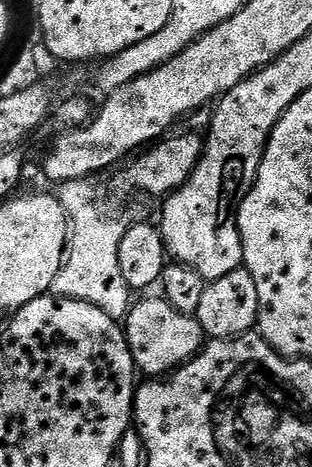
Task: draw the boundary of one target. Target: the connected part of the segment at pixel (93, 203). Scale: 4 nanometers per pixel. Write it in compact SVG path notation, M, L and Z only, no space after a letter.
M91 178L68 180L59 184L56 196L66 211L69 223L65 259L60 265L51 292L57 297L74 298L98 307L111 318L122 321L127 318L132 306L132 290L122 276L119 266L118 247L122 236L130 226L141 222L145 217L140 209L132 207L116 213L112 209L99 207L98 193Z

